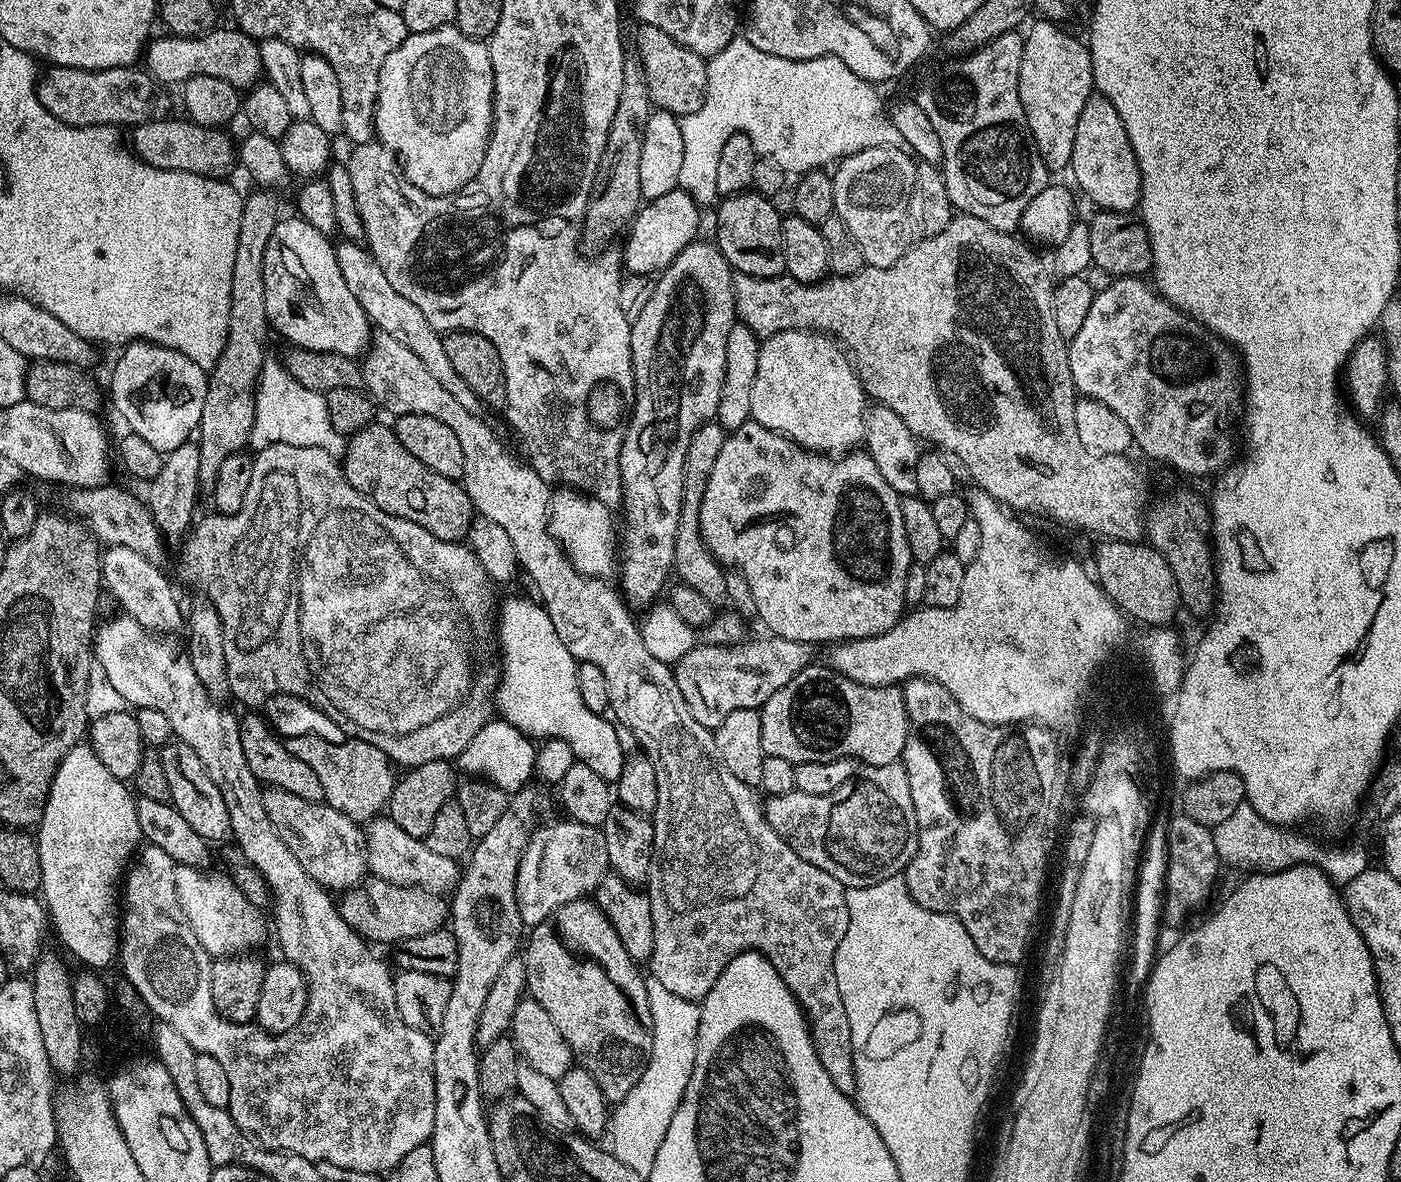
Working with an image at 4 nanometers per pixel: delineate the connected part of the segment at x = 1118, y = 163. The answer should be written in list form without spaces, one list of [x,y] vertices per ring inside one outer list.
[[[1099,94],[1086,98],[1082,114],[1078,114],[1078,130],[1074,130],[1071,172],[1077,186],[1097,204],[1097,209],[1132,212],[1139,205],[1140,171],[1134,158],[1134,146],[1130,146],[1126,126],[1122,126],[1122,118],[1118,118],[1118,110],[1114,110],[1110,98]]]

